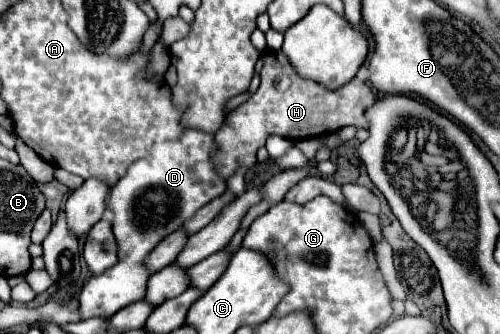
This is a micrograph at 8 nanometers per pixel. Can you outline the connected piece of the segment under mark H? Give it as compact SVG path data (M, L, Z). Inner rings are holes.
M266 49L262 53L262 73L260 87L246 103L226 115L224 125L216 133L216 143L220 151L214 155L216 169L222 177L230 177L238 167L252 167L256 163L256 151L268 139L268 135L282 135L286 139L310 139L318 135L334 133L346 125L356 125L366 129L364 111L376 101L370 85L360 79L352 79L338 89L326 89L324 85L304 79L290 65L288 57L280 51Z

